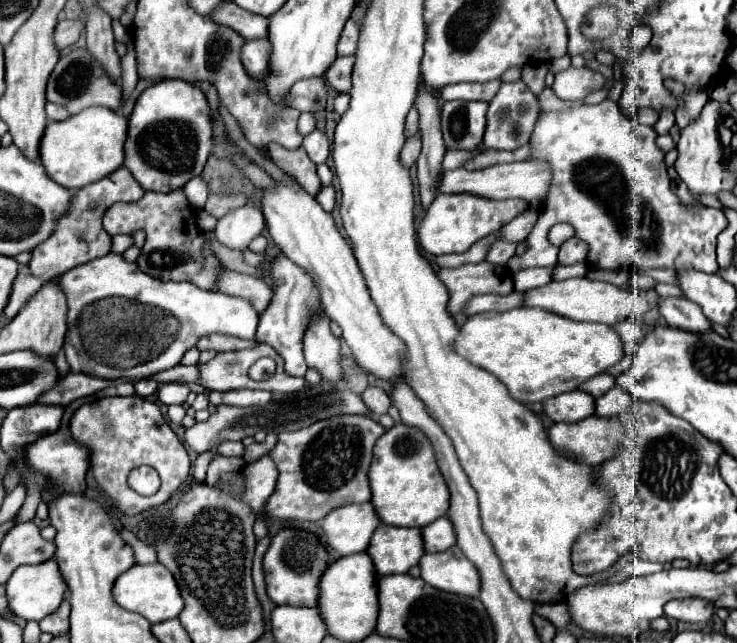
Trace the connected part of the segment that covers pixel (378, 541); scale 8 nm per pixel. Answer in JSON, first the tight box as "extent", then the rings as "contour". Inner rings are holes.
{"extent":[366,524,424,576],"contour":[[[380,524],[370,540],[370,546],[366,550],[372,556],[374,568],[378,576],[388,576],[388,574],[406,574],[414,564],[418,564],[418,560],[424,554],[422,548],[422,536],[420,536],[420,528],[398,528],[398,526],[388,526],[388,524]]]}

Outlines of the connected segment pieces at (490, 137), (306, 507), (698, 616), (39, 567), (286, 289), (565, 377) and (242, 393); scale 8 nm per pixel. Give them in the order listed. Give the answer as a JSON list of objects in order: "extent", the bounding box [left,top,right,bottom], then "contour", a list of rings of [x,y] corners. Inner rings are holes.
[{"extent":[484,82,538,150],"contour":[[[502,82],[498,94],[490,102],[488,108],[488,124],[484,134],[484,146],[494,150],[516,150],[518,146],[526,144],[530,140],[530,134],[534,130],[534,124],[538,120],[538,102],[532,90],[522,82]]]},{"extent":[264,416,384,522],"contour":[[[334,416],[314,422],[306,428],[280,432],[274,450],[268,454],[276,468],[278,480],[274,494],[266,500],[264,514],[280,522],[318,522],[330,510],[370,502],[368,468],[372,446],[384,434],[384,428],[368,416]]]},{"extent":[664,598,714,624],"contour":[[[684,598],[676,602],[668,602],[668,606],[664,606],[666,618],[690,622],[690,624],[706,624],[712,618],[712,614],[714,614],[712,602],[700,598]]]},{"extent":[6,560,66,622],"contour":[[[54,560],[36,564],[36,566],[20,566],[6,582],[6,596],[8,596],[10,610],[16,616],[20,616],[24,620],[34,620],[34,622],[40,622],[42,618],[52,614],[60,606],[64,592],[66,592],[66,582]]]},{"extent":[256,256,320,376],"contour":[[[278,256],[276,262],[270,268],[270,276],[274,280],[274,298],[268,306],[268,310],[260,316],[260,324],[256,330],[256,340],[270,344],[286,362],[286,374],[290,376],[304,376],[306,374],[306,360],[302,354],[302,334],[304,324],[312,308],[320,306],[318,290],[314,288],[310,276],[298,268],[294,262],[290,262],[286,256]]]},{"extent":[456,306,624,404],"contour":[[[526,306],[508,312],[484,312],[470,316],[468,322],[460,328],[456,352],[474,366],[494,374],[504,386],[508,386],[510,396],[522,404],[542,402],[562,392],[576,390],[584,380],[596,374],[604,374],[624,356],[624,350],[620,350],[620,336],[612,326],[596,322],[576,322],[542,308],[526,308]]]},{"extent":[209,389,272,406],"contour":[[[240,389],[227,392],[211,391],[209,401],[218,406],[226,404],[232,406],[256,406],[256,404],[266,404],[272,398],[272,394],[264,390]]]}]

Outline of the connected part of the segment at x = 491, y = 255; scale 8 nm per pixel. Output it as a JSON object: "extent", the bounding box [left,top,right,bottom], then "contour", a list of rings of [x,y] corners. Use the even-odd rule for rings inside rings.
{"extent":[486,242,516,266],"contour":[[[494,242],[492,244],[492,248],[490,248],[490,252],[488,252],[488,256],[486,256],[486,260],[490,262],[490,264],[496,264],[496,266],[504,266],[504,264],[508,264],[508,260],[514,256],[514,250],[516,250],[516,246],[514,244],[510,244],[510,242]]]}

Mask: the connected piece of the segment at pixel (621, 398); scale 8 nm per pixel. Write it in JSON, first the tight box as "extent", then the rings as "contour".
{"extent":[596,386,632,418],"contour":[[[614,386],[612,390],[608,390],[604,396],[600,396],[596,400],[596,416],[602,418],[610,418],[610,416],[618,416],[624,410],[628,410],[632,404],[632,398],[628,398],[628,394],[624,394],[624,390],[620,390],[620,386]]]}

